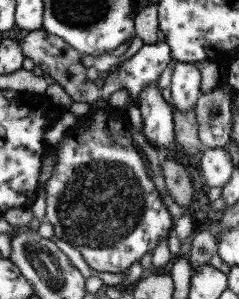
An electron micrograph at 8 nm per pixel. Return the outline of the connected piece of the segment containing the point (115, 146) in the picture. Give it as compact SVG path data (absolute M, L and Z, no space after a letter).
M108 104L105 108L97 110L97 112L89 111L85 115L85 118L83 118L83 122L72 126L64 137L62 137L62 140L56 144L58 146L58 161L56 161L52 177L46 181L46 215L53 227L54 234L58 239L68 242L72 248L79 250L86 263L98 272L112 272L112 274L127 272L135 262L140 262L146 254L152 252L175 228L176 221L174 221L172 214L168 211L160 195L160 191L158 191L158 188L154 185L154 181L152 181L152 177L146 173L146 165L142 161L142 155L134 149L132 130L125 108L113 108L112 105Z

